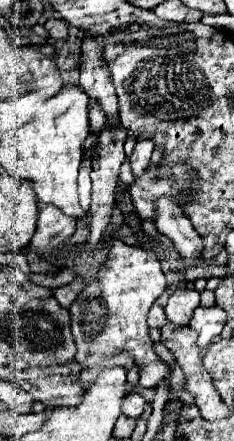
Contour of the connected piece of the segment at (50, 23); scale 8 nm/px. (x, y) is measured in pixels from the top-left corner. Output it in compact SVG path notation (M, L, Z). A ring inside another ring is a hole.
M47 19L45 29L49 31L49 37L51 37L53 41L67 39L67 35L69 35L69 23L63 21L63 19Z

